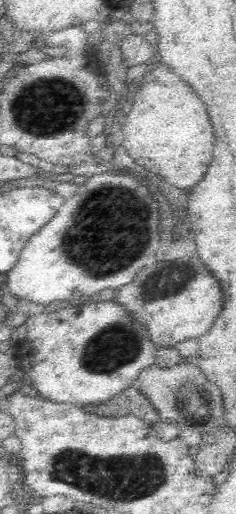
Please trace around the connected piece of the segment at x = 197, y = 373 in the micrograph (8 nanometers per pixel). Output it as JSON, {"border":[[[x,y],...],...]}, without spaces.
{"border":[[[184,363],[178,366],[170,366],[171,368],[162,369],[156,364],[148,366],[141,374],[138,381],[141,383],[139,391],[142,391],[155,409],[159,412],[161,420],[166,420],[172,423],[173,420],[180,420],[182,428],[188,427],[188,422],[191,424],[205,423],[211,416],[210,410],[210,386],[206,382],[202,370],[197,364]]]}

